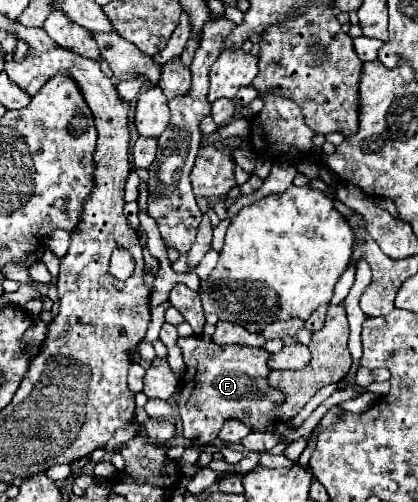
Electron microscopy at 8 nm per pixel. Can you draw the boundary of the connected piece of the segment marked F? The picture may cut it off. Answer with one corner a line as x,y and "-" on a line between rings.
210,328
202,338
178,338
178,346
182,350
186,370
182,374
182,388
174,394
174,404
178,406
178,414
182,418
184,438
192,442
180,460
180,466
186,468
196,464
204,446
214,442
228,418
238,418
252,430
264,432
264,428
272,424
270,414
274,414
274,408
282,402
282,394
266,386
266,374
270,372
266,358
270,354
262,348
238,344
218,346
212,342

